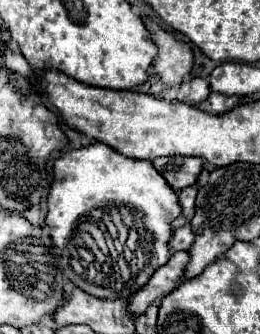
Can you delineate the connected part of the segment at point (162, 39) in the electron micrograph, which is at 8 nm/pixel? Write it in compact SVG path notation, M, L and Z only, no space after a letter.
M147 20L147 28L157 46L157 56L151 64L151 70L167 90L177 88L185 78L191 76L193 52L187 42L173 38L159 24Z

